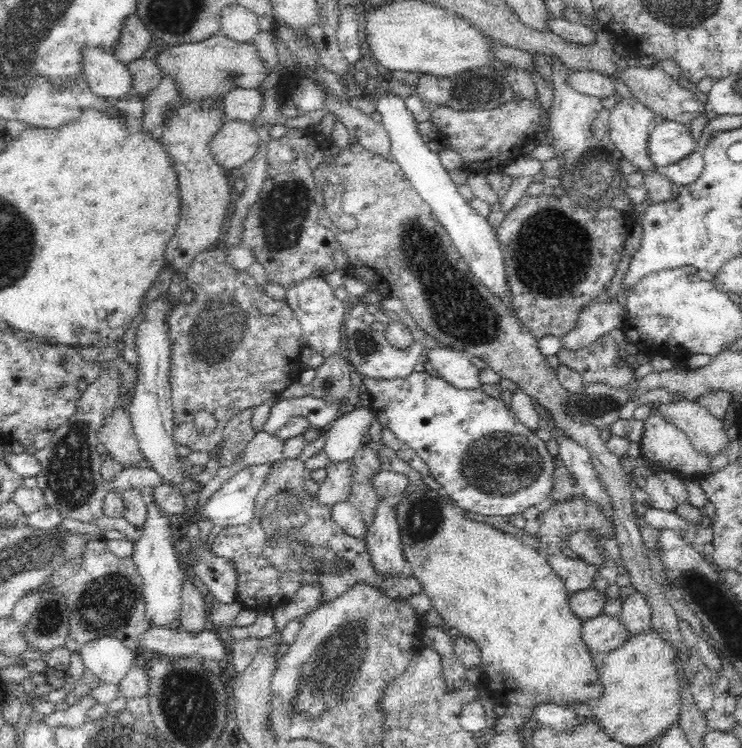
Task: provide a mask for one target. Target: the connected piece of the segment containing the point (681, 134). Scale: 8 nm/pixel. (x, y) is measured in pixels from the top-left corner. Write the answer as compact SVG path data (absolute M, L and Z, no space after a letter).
M664 119L652 130L648 151L656 167L670 166L699 149L699 144L692 138L689 125Z

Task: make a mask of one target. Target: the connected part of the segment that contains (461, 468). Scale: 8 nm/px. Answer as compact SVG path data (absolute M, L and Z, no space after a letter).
M412 372L408 378L394 378L394 380L376 380L364 376L362 379L368 394L371 398L370 409L373 411L374 418L378 420L381 427L386 427L394 432L394 435L401 441L404 441L416 454L426 461L428 469L430 469L430 476L441 484L441 491L447 494L453 502L462 508L474 514L482 514L482 516L510 516L511 514L520 514L530 508L530 506L538 506L545 504L551 497L552 486L554 485L554 457L548 453L546 449L546 442L542 441L537 435L535 430L526 427L518 417L510 409L506 407L506 402L502 399L493 398L492 395L478 390L458 390L450 386L443 378L434 377L430 374L423 372Z

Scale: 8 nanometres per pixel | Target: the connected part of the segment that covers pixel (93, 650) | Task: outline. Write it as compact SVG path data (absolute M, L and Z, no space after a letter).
M104 635L85 642L78 649L88 672L96 675L102 684L118 686L124 675L136 665L139 654L113 636Z

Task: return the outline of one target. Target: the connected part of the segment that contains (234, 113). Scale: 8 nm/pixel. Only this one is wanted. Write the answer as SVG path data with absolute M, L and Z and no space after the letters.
M236 88L222 100L230 120L252 122L262 111L263 97L257 89Z

